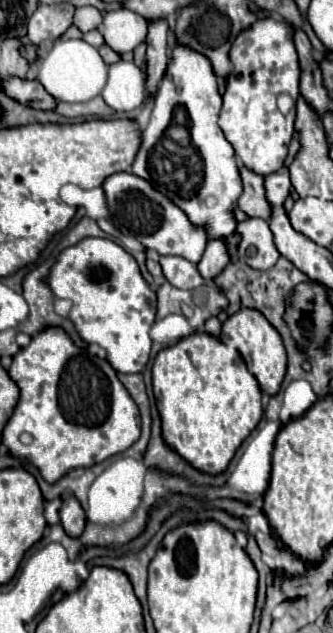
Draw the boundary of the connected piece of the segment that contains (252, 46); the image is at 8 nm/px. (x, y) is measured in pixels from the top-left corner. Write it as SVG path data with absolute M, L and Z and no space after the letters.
M259 19L251 29L239 33L231 47L233 73L223 95L223 109L219 115L219 127L225 139L233 145L241 163L265 177L279 171L285 163L287 149L293 137L295 109L283 115L277 109L277 95L287 93L291 99L299 95L299 61L293 45L293 29L285 21Z

